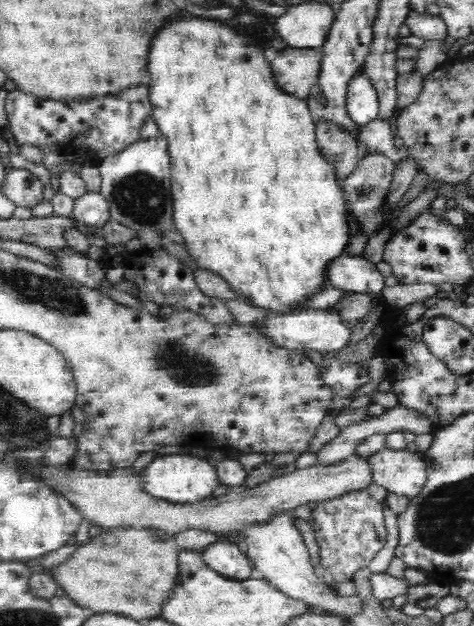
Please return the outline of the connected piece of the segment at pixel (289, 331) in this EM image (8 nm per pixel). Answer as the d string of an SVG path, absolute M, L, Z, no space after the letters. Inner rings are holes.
M330 306L325 309L304 308L299 312L292 312L286 315L274 315L267 313L267 321L263 324L260 332L264 332L270 338L273 337L276 343L287 347L288 349L326 351L326 349L344 349L352 337L352 329L358 323L353 323L343 317L336 309L336 306Z

